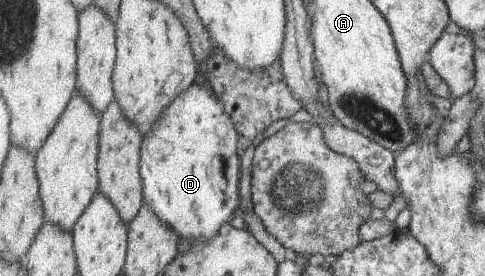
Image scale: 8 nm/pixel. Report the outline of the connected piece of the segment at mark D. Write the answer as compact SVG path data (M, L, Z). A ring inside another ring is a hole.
M201 81L176 97L162 120L144 133L140 163L143 200L181 239L205 241L233 218L241 204L238 142L237 126L225 104Z

